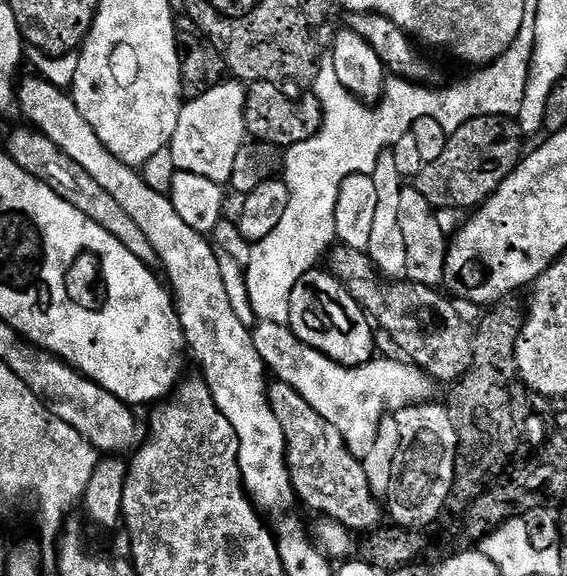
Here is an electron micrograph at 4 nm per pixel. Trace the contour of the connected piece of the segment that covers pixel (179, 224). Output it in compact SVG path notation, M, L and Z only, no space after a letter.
M46 77L25 79L23 78L18 83L18 103L21 114L26 114L31 119L27 120L37 130L47 135L64 153L68 153L68 157L72 157L78 165L83 167L90 177L95 178L108 193L112 193L112 197L116 197L116 201L123 206L128 217L132 217L140 225L140 229L148 237L148 241L158 254L161 267L166 269L167 276L165 275L165 278L168 280L169 290L172 292L172 298L178 309L178 320L182 325L182 331L186 334L186 341L192 350L193 358L194 355L198 358L198 363L202 366L203 371L201 374L206 380L216 405L221 409L222 415L228 417L228 421L236 429L238 464L242 470L242 481L247 492L256 499L258 495L257 502L259 504L262 502L266 507L292 506L294 499L296 500L296 492L294 482L290 479L290 470L286 464L284 429L280 429L280 421L276 419L276 413L272 411L270 404L268 378L266 379L268 368L256 349L251 328L249 326L246 328L242 324L244 323L243 316L237 315L233 311L228 291L224 285L226 271L223 260L218 260L213 245L206 240L209 238L203 232L192 229L192 225L188 225L180 217L180 213L176 213L176 209L171 205L167 196L156 193L156 189L148 189L148 185L135 168L124 165L124 161L112 157L112 153L108 153L108 149L104 149L100 137L96 137L96 129L92 129L92 125L88 125L88 121L84 121L80 109L76 109L73 98L67 92L65 95L62 92L65 90L57 82Z

